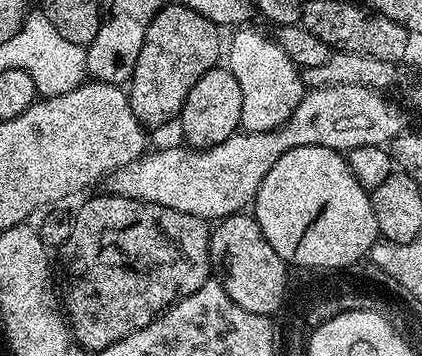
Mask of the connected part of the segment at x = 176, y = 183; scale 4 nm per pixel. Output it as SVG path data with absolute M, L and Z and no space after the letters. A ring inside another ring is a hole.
M355 84L309 88L299 100L295 112L291 112L289 119L279 128L258 134L238 132L219 144L208 146L206 150L195 150L185 144L169 146L166 150L150 149L131 164L108 175L104 179L103 186L111 194L159 204L163 208L175 208L175 212L187 212L191 216L199 216L206 220L230 218L233 214L242 213L256 199L263 184L263 176L267 176L275 160L279 160L279 156L283 156L283 152L291 148L322 146L338 152L348 152L364 146L385 146L390 140L406 133L404 112L385 98L388 97L380 90L363 88Z

